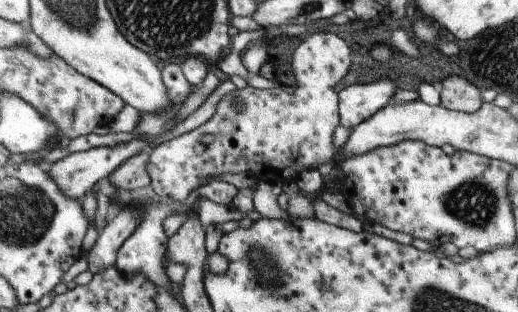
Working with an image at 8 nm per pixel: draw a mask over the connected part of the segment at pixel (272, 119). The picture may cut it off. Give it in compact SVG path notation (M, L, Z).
M304 34L292 51L296 87L258 90L246 85L223 95L206 123L150 148L147 191L157 198L182 202L192 189L224 173L242 172L248 178L283 186L296 181L303 171L337 161L339 149L332 147L332 133L339 126L334 84L350 67L349 53L336 35Z

